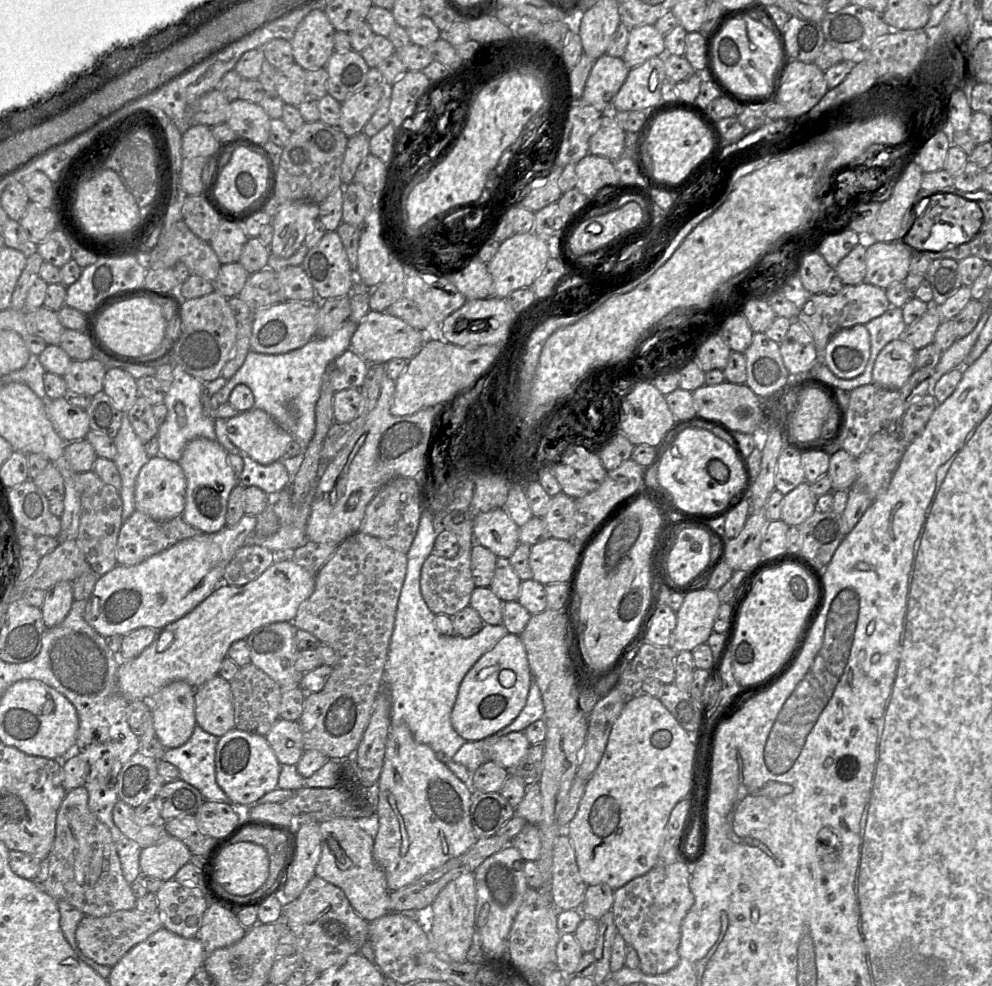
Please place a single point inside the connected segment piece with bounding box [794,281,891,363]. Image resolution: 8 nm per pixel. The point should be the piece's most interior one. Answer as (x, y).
(823, 315)

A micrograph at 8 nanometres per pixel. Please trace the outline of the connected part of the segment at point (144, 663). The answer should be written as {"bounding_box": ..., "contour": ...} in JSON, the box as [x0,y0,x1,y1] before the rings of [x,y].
{"bounding_box":[117,558,315,702],"contour":[[[283,558],[257,579],[243,586],[222,583],[191,612],[159,629],[154,641],[139,656],[121,661],[117,681],[123,697],[128,702],[151,699],[174,681],[185,681],[193,688],[200,688],[218,675],[234,642],[246,639],[261,626],[275,622],[292,622],[300,604],[314,591],[315,574],[292,559]]]}

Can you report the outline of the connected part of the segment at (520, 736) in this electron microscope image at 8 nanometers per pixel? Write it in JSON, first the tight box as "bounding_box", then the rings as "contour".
{"bounding_box":[489,732,531,770],"contour":[[[511,732],[500,737],[489,749],[489,760],[507,770],[514,769],[531,744],[524,732]]]}

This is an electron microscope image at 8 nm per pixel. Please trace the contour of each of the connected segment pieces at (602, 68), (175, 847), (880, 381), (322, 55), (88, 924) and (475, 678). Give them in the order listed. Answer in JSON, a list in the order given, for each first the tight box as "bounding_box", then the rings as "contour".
[{"bounding_box":[582,55,630,112],"contour":[[[602,55],[590,71],[582,99],[600,112],[610,111],[629,71],[630,68],[621,57]]]},{"bounding_box":[140,834,191,881],"contour":[[[167,834],[154,845],[142,849],[140,870],[163,881],[171,880],[191,857],[191,851],[182,841]]]},{"bounding_box":[873,338,917,390],"contour":[[[903,338],[889,342],[879,353],[873,368],[873,384],[900,390],[916,370],[917,350]]]},{"bounding_box":[290,10,335,71],"contour":[[[314,10],[290,40],[293,61],[305,71],[325,68],[334,53],[335,29],[324,10]]]},{"bounding_box":[75,909,163,966],"contour":[[[136,909],[121,910],[107,916],[85,916],[78,924],[75,938],[80,951],[97,964],[114,966],[133,946],[163,928],[157,911],[143,913]]]},{"bounding_box":[451,633,531,741],"contour":[[[508,633],[483,654],[463,678],[451,713],[455,731],[466,741],[478,741],[508,726],[526,704],[531,678],[520,635]]]}]

